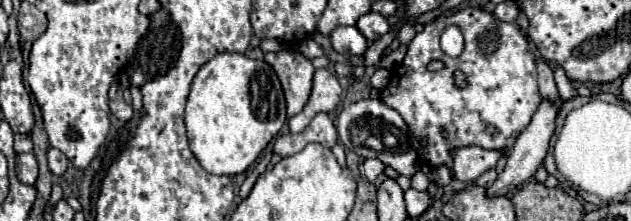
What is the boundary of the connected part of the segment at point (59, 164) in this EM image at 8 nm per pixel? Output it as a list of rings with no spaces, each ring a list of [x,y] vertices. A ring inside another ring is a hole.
[[[50,149],[48,151],[48,165],[50,165],[50,171],[56,175],[56,177],[62,177],[66,167],[68,167],[68,159],[64,157],[64,153],[60,153],[58,149]]]

